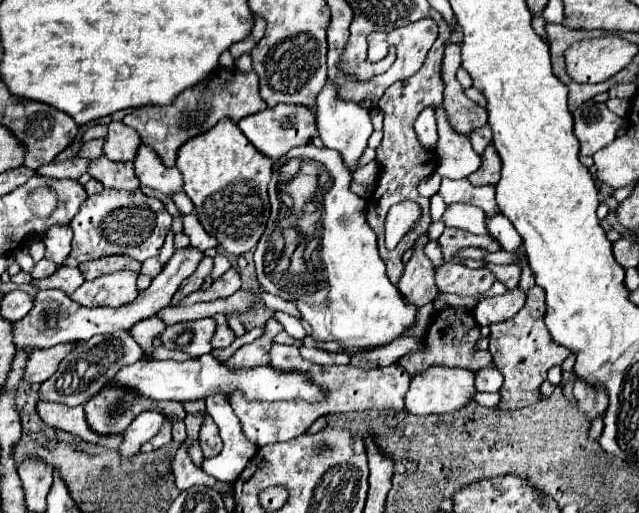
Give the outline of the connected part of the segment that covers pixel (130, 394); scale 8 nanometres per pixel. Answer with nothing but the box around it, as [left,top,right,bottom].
[84,384,184,434]

